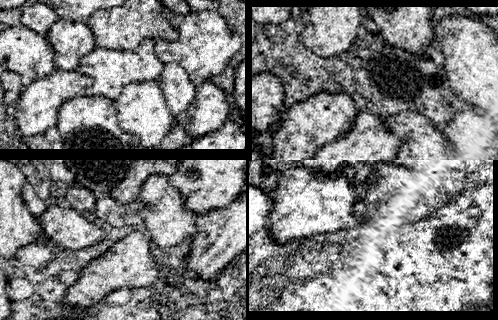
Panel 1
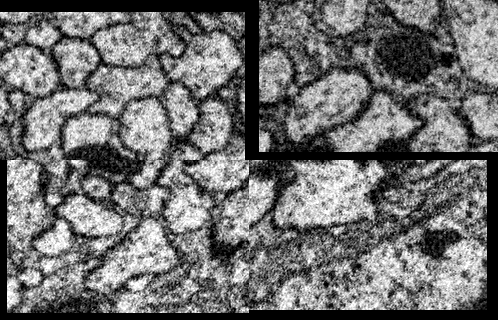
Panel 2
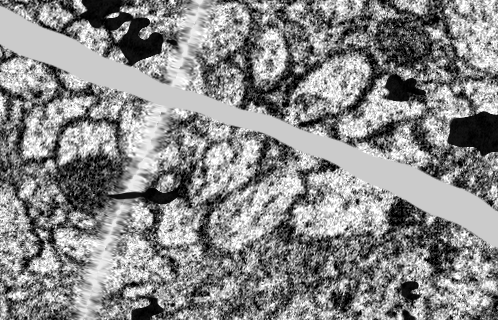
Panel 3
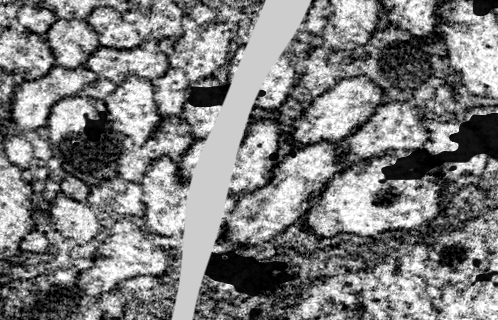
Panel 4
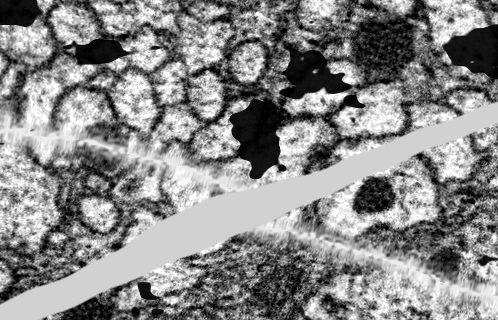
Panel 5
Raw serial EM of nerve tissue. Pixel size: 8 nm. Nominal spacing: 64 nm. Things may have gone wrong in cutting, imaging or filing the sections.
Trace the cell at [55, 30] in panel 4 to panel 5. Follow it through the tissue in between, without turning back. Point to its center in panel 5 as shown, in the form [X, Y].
[75, 27]

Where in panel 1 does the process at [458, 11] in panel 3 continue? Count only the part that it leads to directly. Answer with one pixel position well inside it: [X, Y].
[479, 69]

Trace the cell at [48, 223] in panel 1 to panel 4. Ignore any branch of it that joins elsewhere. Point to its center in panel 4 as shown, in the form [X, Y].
[77, 220]

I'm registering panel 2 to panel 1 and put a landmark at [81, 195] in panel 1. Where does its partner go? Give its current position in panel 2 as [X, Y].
[94, 183]

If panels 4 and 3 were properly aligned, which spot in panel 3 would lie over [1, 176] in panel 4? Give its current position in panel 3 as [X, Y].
[5, 208]

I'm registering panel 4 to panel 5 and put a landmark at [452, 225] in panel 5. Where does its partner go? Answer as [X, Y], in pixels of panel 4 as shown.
[466, 220]

